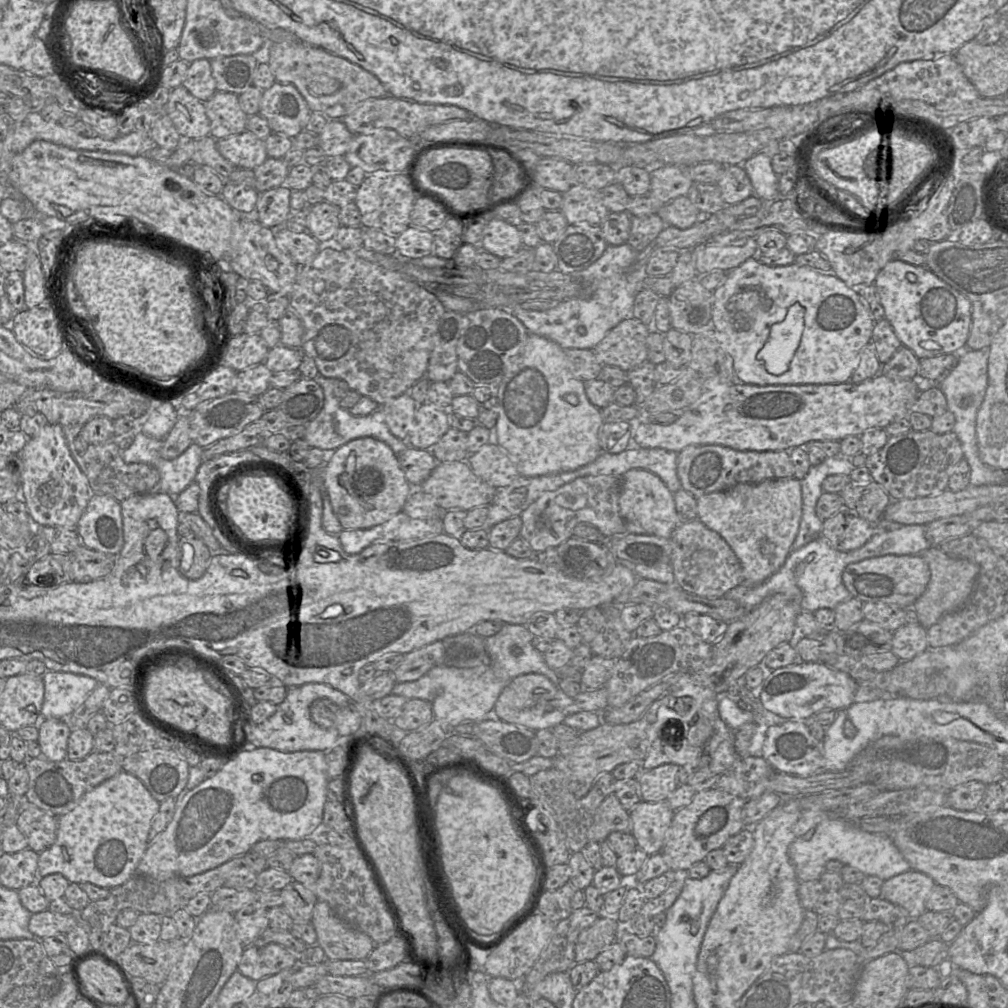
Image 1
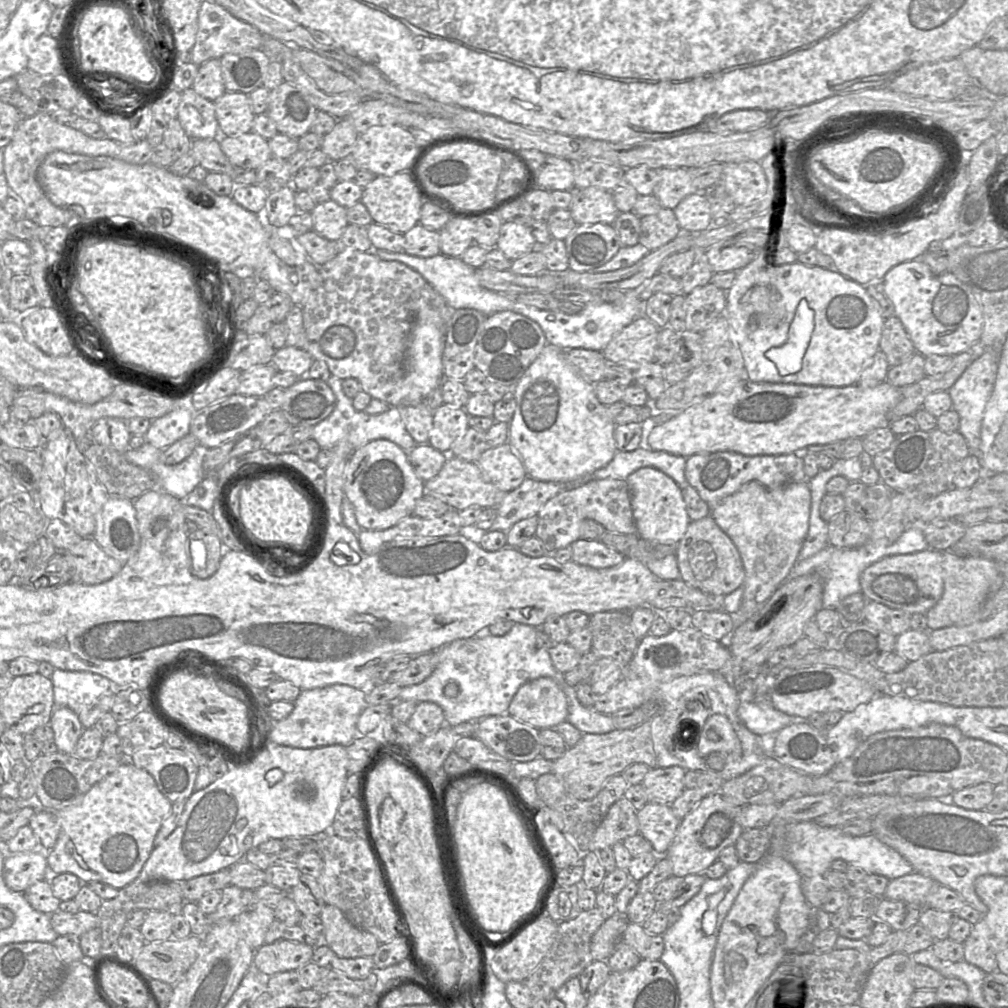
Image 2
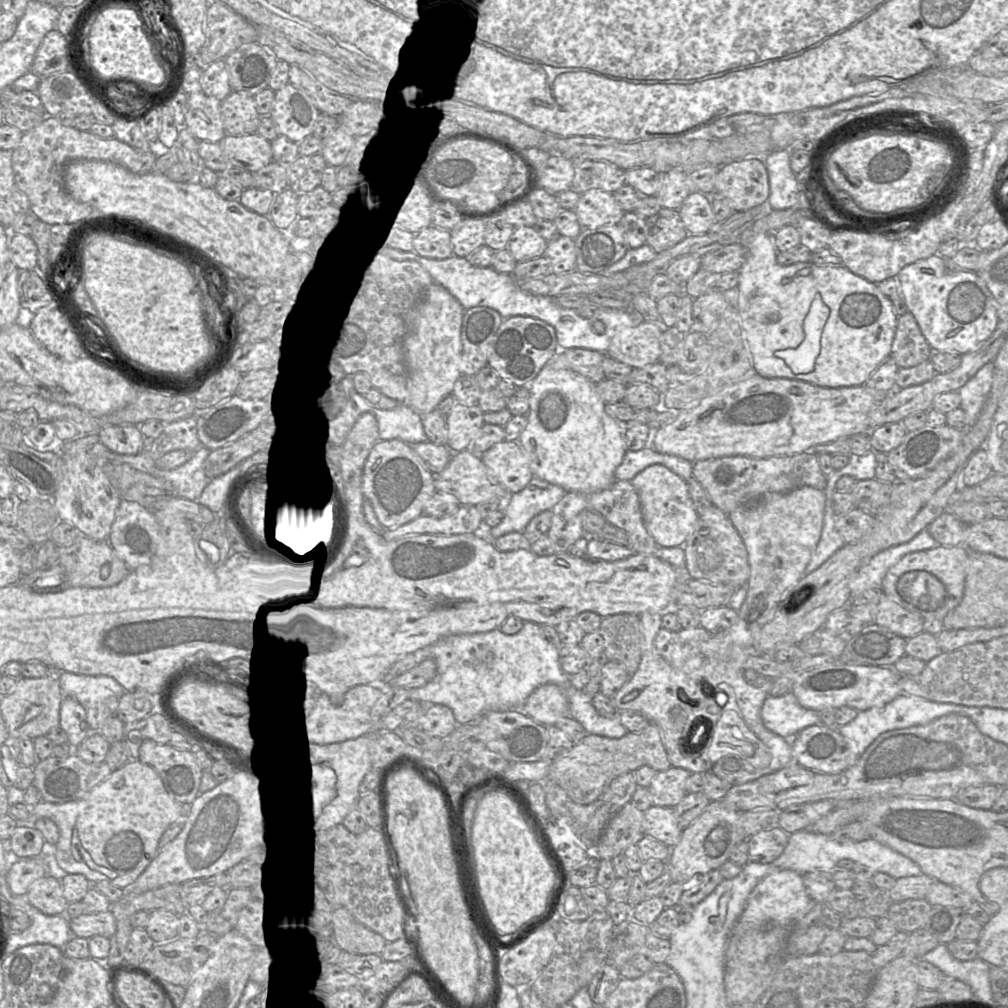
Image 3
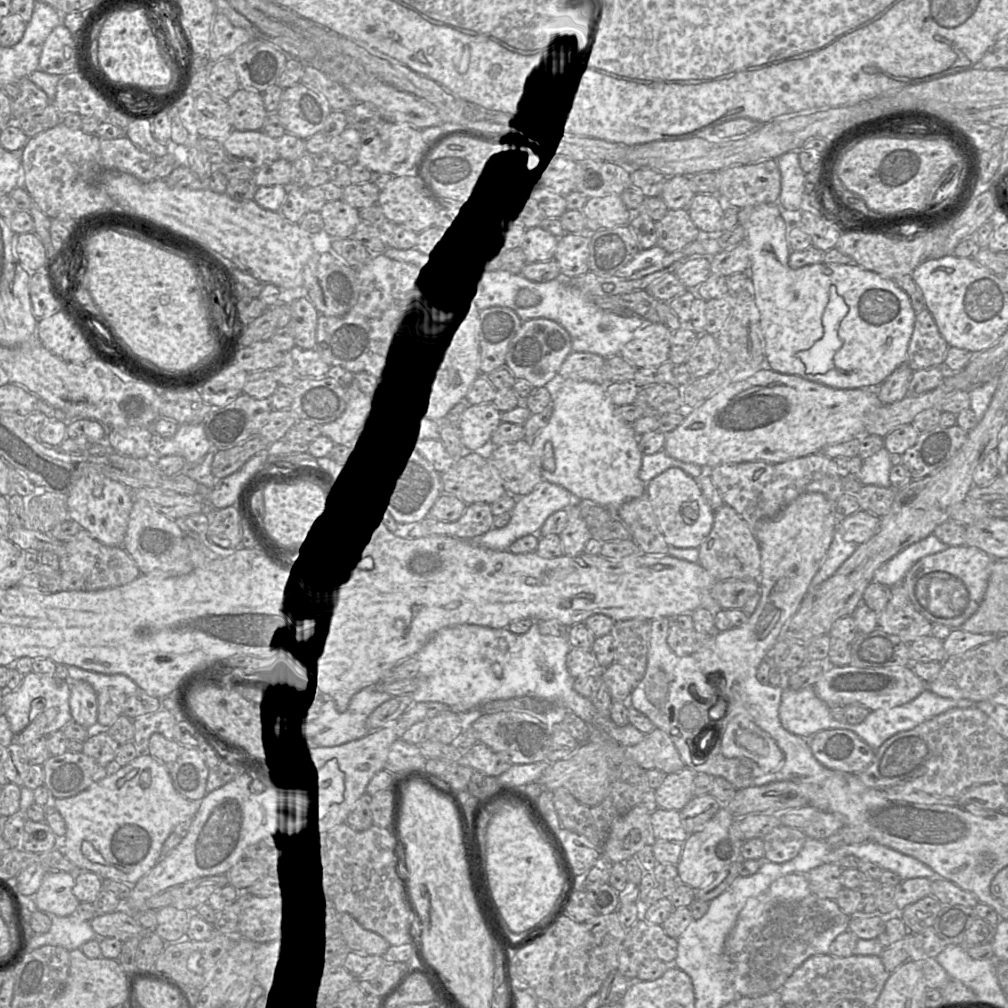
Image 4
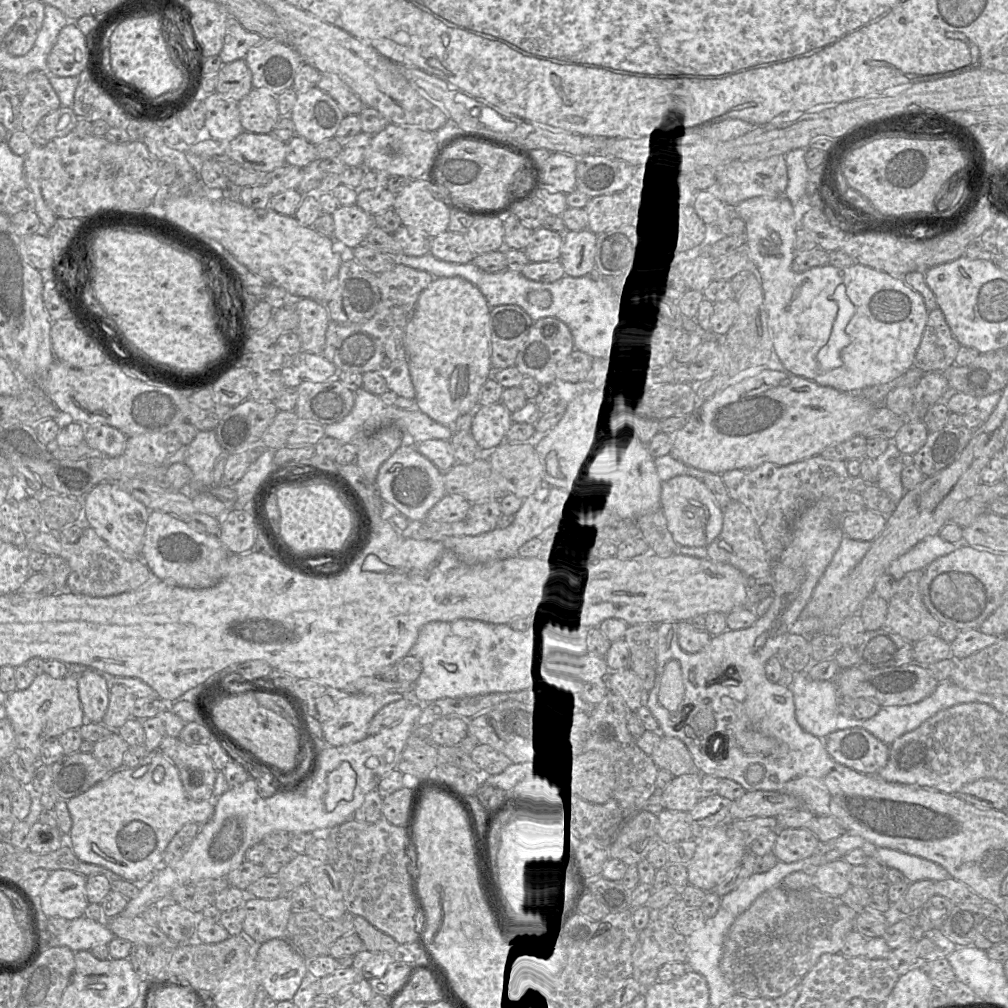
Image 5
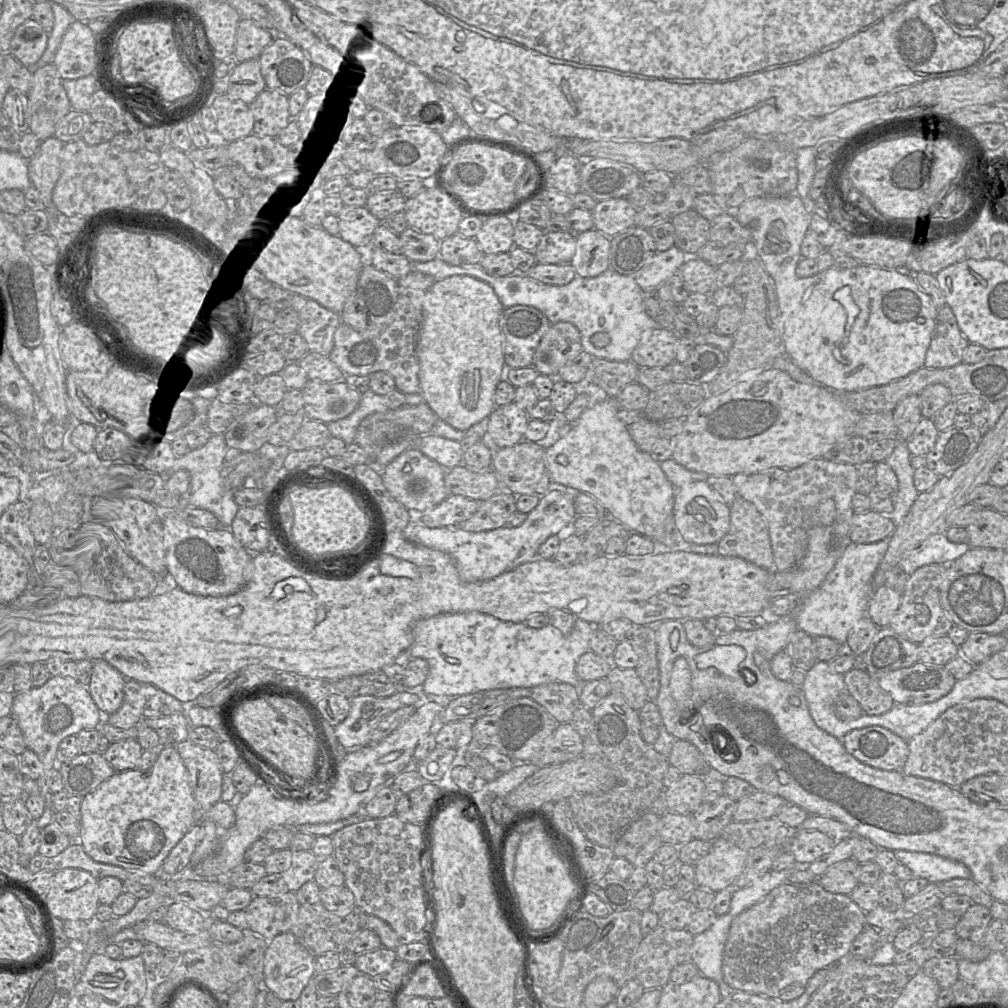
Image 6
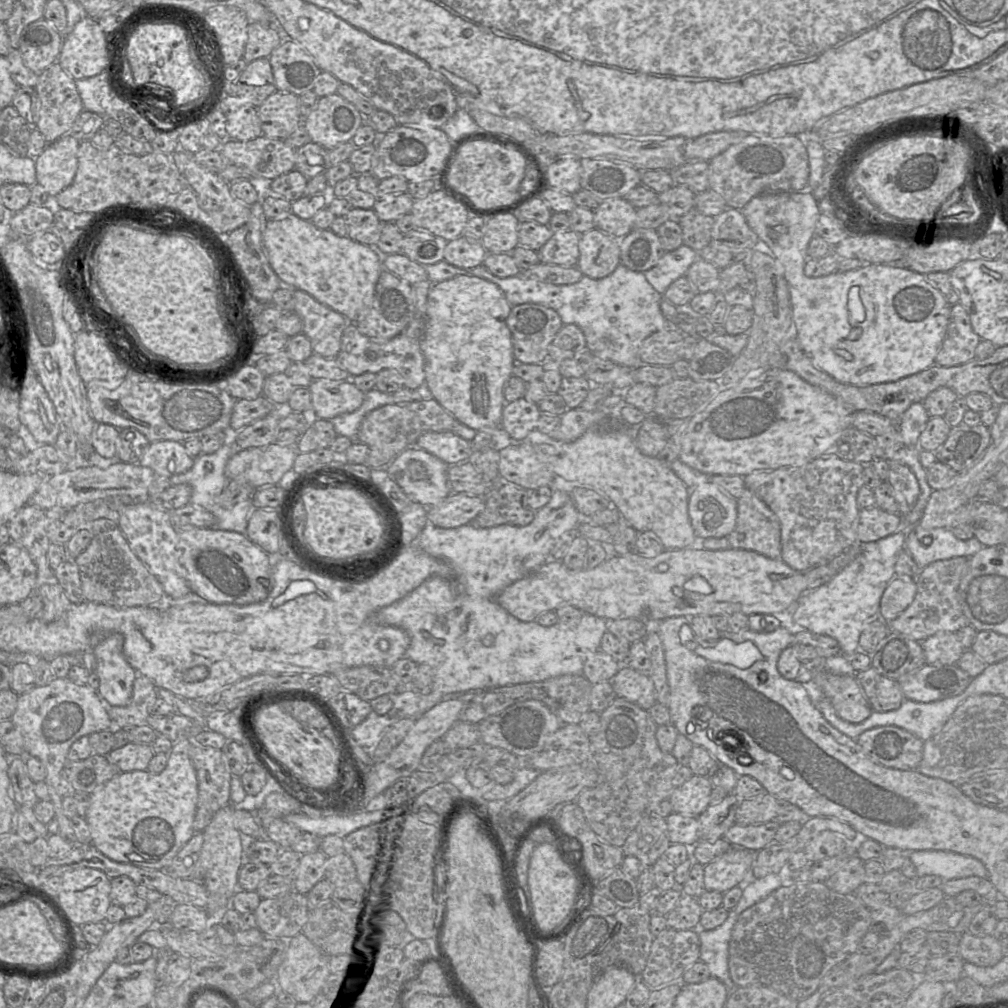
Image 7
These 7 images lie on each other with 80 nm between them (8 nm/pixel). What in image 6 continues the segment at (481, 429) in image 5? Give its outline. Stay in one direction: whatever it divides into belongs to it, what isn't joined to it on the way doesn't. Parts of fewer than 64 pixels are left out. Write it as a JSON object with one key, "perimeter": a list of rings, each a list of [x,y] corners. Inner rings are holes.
{"perimeter":[[[512,402],[495,407],[486,420],[483,443],[494,452],[523,441],[530,418],[526,410]]]}

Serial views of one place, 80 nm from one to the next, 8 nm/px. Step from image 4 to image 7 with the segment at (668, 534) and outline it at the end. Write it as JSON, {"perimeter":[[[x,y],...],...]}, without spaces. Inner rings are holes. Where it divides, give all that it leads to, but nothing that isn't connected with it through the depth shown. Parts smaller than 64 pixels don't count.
{"perimeter":[[[711,481],[690,489],[688,515],[699,540],[727,537],[736,526],[737,502]]]}

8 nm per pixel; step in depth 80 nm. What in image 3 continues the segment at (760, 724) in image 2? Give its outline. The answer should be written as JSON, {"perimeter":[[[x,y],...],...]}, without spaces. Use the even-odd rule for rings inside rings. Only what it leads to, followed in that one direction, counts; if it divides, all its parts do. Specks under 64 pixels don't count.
{"perimeter":[[[792,693],[768,696],[761,716],[768,730],[788,740],[801,730],[820,724],[819,712],[802,707]]]}

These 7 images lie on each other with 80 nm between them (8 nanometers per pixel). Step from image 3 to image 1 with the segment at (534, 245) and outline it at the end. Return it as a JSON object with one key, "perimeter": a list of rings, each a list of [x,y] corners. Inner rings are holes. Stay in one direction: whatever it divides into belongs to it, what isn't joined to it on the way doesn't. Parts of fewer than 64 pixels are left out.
{"perimeter":[[[497,217],[488,221],[480,244],[481,250],[503,259],[513,256],[522,247],[517,227]]]}

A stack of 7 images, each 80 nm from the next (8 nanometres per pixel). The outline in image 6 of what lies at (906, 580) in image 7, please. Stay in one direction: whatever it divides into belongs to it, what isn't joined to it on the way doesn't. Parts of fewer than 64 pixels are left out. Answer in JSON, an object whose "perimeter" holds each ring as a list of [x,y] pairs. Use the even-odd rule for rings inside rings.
{"perimeter":[[[881,586],[875,589],[868,601],[866,615],[879,628],[889,625],[901,603],[902,594]]]}

